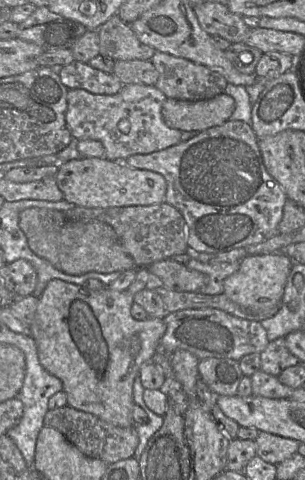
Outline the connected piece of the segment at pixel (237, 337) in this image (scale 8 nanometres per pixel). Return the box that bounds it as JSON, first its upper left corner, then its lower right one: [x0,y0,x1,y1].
[160,309,269,361]

